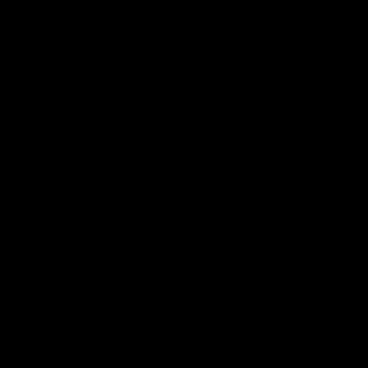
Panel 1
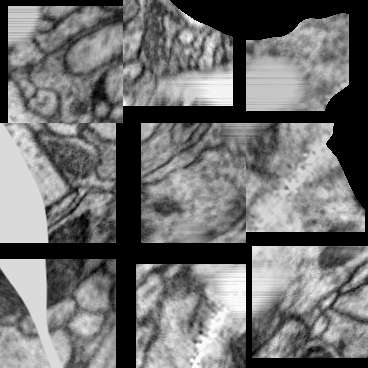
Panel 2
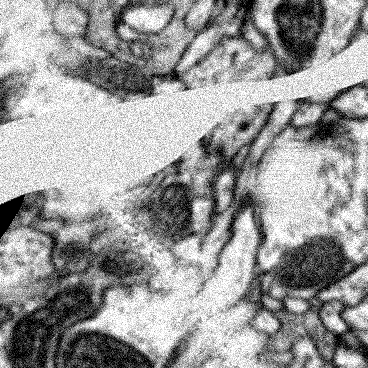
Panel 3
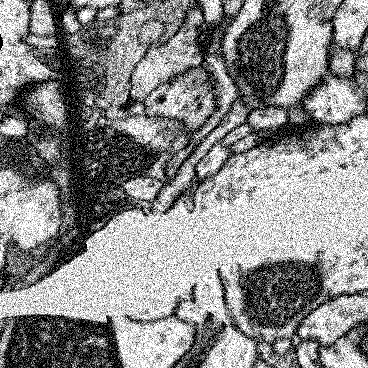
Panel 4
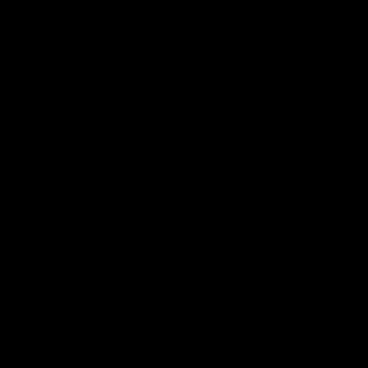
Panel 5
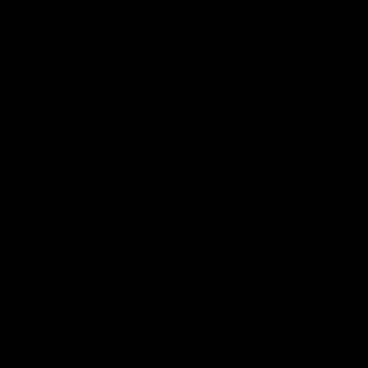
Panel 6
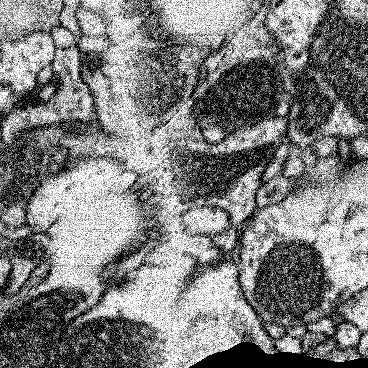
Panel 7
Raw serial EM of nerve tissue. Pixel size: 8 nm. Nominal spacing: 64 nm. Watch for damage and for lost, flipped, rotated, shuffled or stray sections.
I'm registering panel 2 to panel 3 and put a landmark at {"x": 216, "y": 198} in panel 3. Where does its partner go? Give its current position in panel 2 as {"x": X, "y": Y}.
{"x": 148, "y": 289}

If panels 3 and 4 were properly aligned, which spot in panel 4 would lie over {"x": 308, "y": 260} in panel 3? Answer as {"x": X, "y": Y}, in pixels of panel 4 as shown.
{"x": 276, "y": 285}

